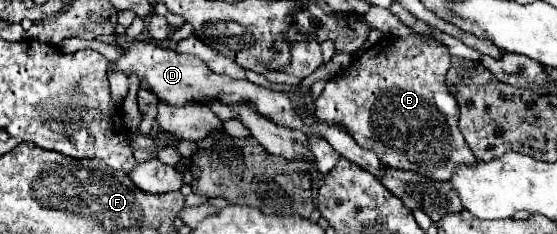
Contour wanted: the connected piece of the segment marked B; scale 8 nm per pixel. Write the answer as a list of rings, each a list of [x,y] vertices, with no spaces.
[[[419,33],[385,37],[355,59],[347,71],[327,81],[315,101],[315,117],[341,123],[363,147],[379,155],[385,167],[415,171],[435,181],[449,181],[459,165],[473,167],[475,155],[459,131],[459,109],[445,85],[449,49]]]

